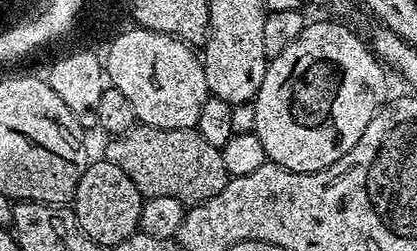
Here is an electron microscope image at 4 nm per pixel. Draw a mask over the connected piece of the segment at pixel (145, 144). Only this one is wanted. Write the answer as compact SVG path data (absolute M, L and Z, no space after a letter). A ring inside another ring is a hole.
M135 124L109 141L105 161L114 162L116 168L136 184L143 199L172 196L172 200L180 200L187 207L192 207L214 198L216 192L226 187L228 175L221 149L208 144L197 128L185 130Z

